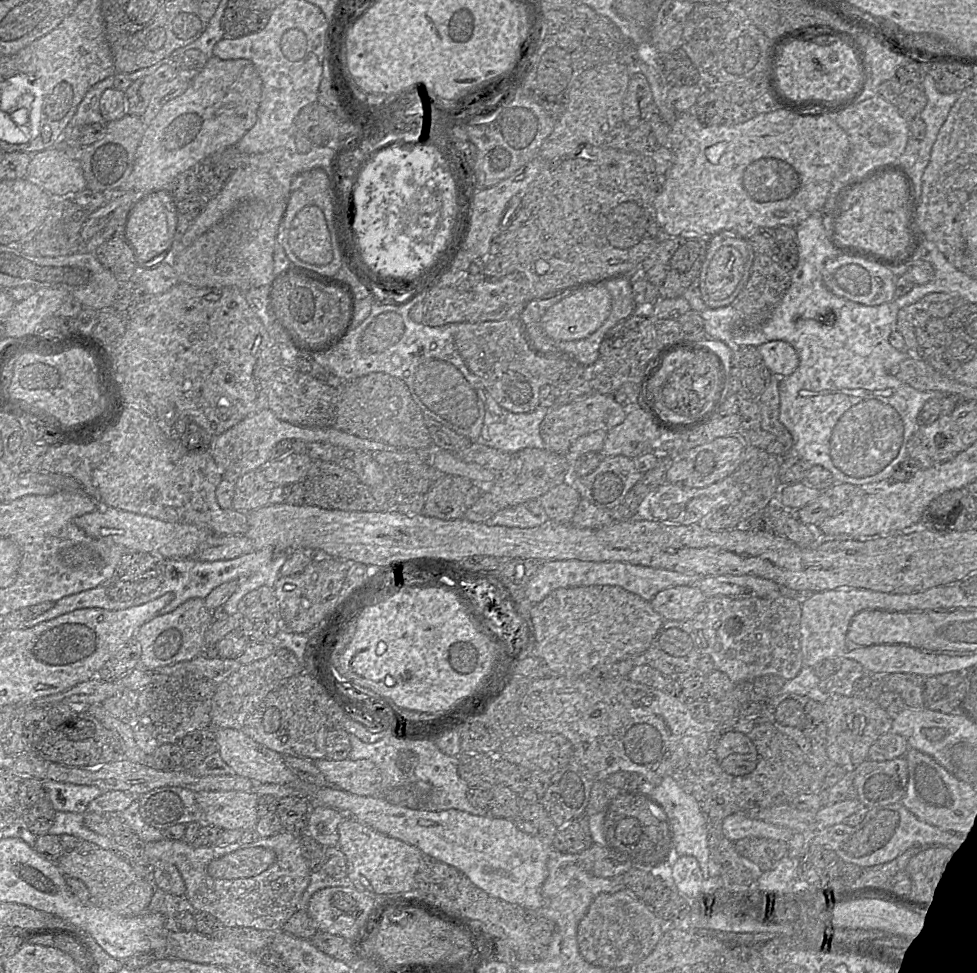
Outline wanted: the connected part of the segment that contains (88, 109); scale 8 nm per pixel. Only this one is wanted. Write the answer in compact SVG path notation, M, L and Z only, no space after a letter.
M114 76L96 83L85 94L77 111L69 122L69 129L76 126L87 126L94 123L107 124L100 112L100 98L103 92L114 88Z

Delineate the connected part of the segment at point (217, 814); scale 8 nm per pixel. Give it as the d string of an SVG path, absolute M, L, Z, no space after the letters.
M200 791L196 792L195 796L202 810L203 823L217 826L223 830L247 830L255 828L259 820L258 795L255 791Z

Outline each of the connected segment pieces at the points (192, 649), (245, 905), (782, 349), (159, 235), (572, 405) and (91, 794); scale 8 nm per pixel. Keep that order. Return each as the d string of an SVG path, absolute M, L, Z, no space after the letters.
M202 598L189 599L175 610L157 615L136 632L135 637L142 649L140 665L157 668L194 659L203 653L206 647L205 633L213 622L213 610L206 606Z
M282 831L278 834L259 838L251 843L240 841L226 845L195 847L181 840L164 838L147 842L144 847L145 863L138 865L155 866L158 862L173 864L180 872L185 886L186 897L194 910L216 917L224 927L250 927L259 930L280 931L286 921L298 911L298 903L310 883L311 871L301 854L298 837Z
M770 341L757 347L767 368L773 375L786 377L799 366L795 349L785 341Z
M151 196L136 208L128 221L126 236L141 260L154 256L168 246L167 208L161 197Z
M592 391L576 401L548 408L540 424L540 435L547 449L565 455L577 438L597 430L608 431L620 424L625 415L624 407L615 402L610 394Z
M44 780L43 783L55 811L84 814L89 803L102 793L96 786L53 780Z

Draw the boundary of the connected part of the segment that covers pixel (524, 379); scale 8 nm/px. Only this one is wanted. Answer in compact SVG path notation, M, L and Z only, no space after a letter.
M516 318L486 321L478 323L461 323L456 334L456 347L468 369L477 375L494 400L504 409L514 413L526 413L539 405L541 388L546 384L555 384L562 374L566 374L570 363L560 358L543 358L536 356L527 346Z

